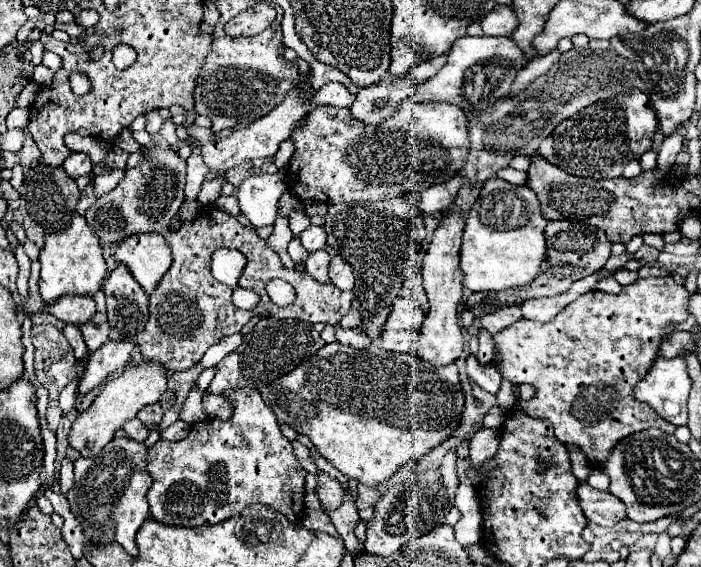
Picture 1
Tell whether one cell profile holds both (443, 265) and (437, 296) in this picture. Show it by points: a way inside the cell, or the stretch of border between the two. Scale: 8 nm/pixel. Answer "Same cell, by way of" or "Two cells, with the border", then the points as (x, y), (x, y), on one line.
Same cell, by way of (446, 286)

